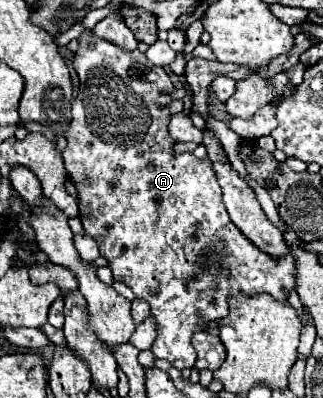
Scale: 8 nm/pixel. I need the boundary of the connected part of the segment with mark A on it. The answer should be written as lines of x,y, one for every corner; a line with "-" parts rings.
84,29
84,33
78,37
78,43
80,43
80,47
78,47
78,51
74,55
74,63
72,65
76,69
78,77
80,77
80,91
78,91
78,97
74,99
74,103
72,103
72,121
70,121
70,127
66,131
68,145
66,145
64,153
62,153
68,177
70,177
70,181
76,187
76,201
78,201
78,211
80,211
78,217
82,221
84,231
98,243
100,255
108,261
108,267
112,269
114,279
124,283
124,285
128,285
138,299
148,301
152,317
158,323
158,337
156,337
156,341
152,345
154,357
168,359
180,371
182,369
192,369
194,363
196,363
196,349
192,347
192,335
202,331
202,323
210,323
214,319
220,319
220,317
228,315
228,297
230,295
236,295
236,293
246,293
246,295
270,293
276,299
288,299
288,293
294,291
294,283
296,283
294,257
288,253
288,255
284,255
280,259
272,259
270,255
258,251
252,243
248,243
248,239
242,235
242,231
238,231
238,227
234,227
234,223
230,223
230,217
226,215
226,207
222,207
222,189
218,187
218,181
216,181
216,175
214,175
210,159
202,161
202,159
194,157
192,153
176,155
172,151
176,141
170,139
170,133
168,133
168,123
170,123
168,105
172,101
170,93
172,93
174,85
172,85
168,73
162,67
152,65
146,59
146,55
140,53
138,49
126,51
122,47
114,47
114,43
110,43
106,39
94,37
94,33
90,29

